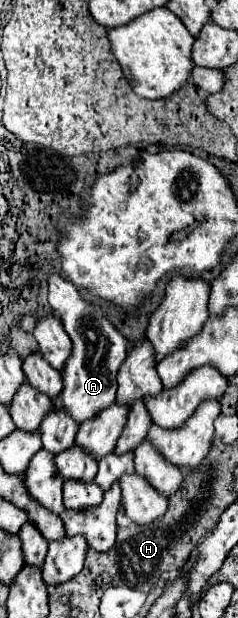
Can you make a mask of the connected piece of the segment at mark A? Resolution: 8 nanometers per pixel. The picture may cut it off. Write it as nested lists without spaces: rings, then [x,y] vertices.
[[[58,273],[48,275],[48,303],[52,305],[54,313],[62,319],[62,325],[68,337],[72,339],[72,355],[68,357],[68,363],[64,365],[62,371],[64,389],[60,393],[60,399],[62,405],[72,415],[72,419],[82,423],[114,403],[118,389],[116,375],[118,367],[124,361],[124,355],[128,353],[126,351],[128,341],[120,333],[120,329],[112,325],[102,307],[82,299],[80,291]]]

